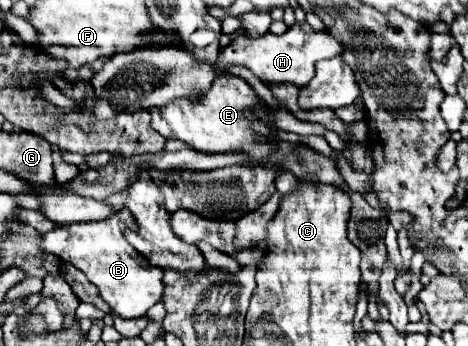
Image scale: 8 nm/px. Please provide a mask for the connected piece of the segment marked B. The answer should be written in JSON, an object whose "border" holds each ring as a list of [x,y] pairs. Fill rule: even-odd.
{"border":[[[120,214],[108,218],[108,220],[102,220],[102,222],[82,222],[82,224],[70,224],[70,226],[56,226],[54,230],[46,232],[42,236],[42,244],[40,248],[42,250],[48,250],[52,252],[54,256],[62,258],[64,262],[70,262],[72,266],[76,266],[80,272],[86,274],[86,278],[98,286],[100,290],[100,296],[106,300],[106,304],[120,316],[120,318],[126,318],[126,320],[132,320],[132,318],[140,318],[148,312],[148,308],[152,308],[154,304],[162,302],[164,300],[164,270],[158,268],[158,266],[152,266],[122,234],[122,220],[120,220]]]}

